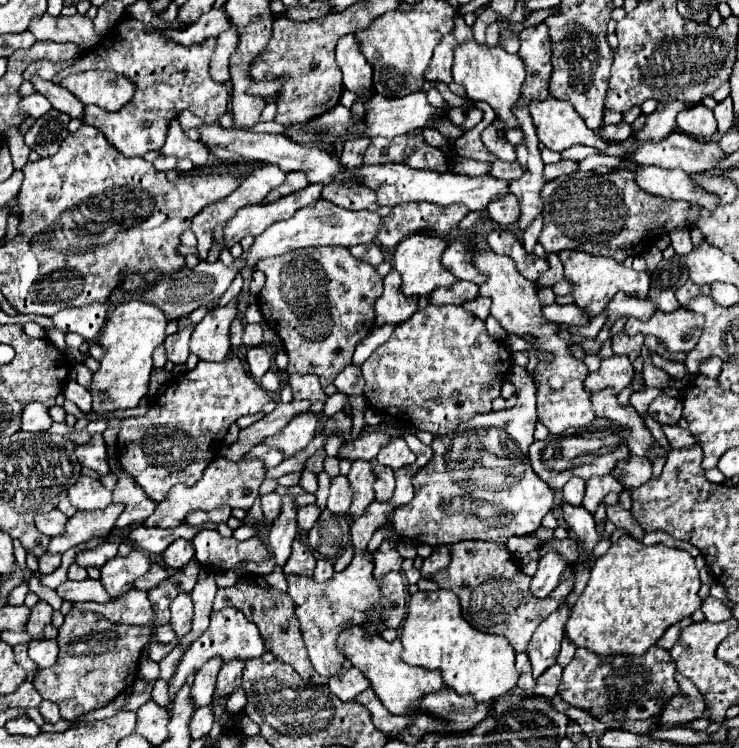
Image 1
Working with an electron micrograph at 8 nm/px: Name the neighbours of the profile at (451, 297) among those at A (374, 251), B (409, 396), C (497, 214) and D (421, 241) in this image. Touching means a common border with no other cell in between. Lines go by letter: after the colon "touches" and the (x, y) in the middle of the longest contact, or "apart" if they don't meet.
A: apart
B: touches (445, 304)
C: apart
D: touches (444, 286)

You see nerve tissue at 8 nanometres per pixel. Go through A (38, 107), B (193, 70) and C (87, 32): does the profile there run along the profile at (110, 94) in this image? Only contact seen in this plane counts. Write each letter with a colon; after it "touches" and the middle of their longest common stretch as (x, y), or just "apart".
A: apart
B: touches (115, 73)
C: apart

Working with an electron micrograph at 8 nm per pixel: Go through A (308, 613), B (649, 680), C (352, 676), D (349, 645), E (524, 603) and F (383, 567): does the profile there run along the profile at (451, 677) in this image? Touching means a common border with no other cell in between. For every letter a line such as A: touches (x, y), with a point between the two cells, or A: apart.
A: touches (405, 614)
B: apart
C: apart
D: touches (420, 666)
E: touches (472, 625)
F: apart

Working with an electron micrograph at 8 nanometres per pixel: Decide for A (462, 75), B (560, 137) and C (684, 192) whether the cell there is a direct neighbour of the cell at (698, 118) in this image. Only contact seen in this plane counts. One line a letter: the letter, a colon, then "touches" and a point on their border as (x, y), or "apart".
A: apart
B: apart
C: apart

